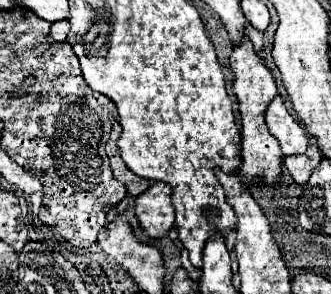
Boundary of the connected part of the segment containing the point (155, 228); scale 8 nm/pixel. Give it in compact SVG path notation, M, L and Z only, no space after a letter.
M152 183L142 195L136 197L134 211L142 229L150 237L164 237L174 227L174 207L170 201L170 185L168 183Z

